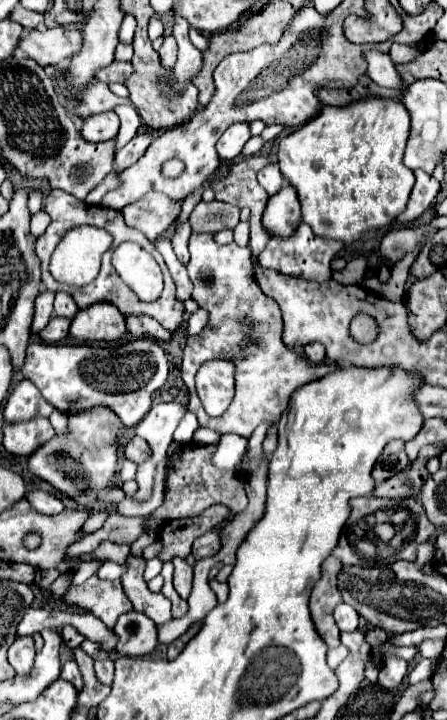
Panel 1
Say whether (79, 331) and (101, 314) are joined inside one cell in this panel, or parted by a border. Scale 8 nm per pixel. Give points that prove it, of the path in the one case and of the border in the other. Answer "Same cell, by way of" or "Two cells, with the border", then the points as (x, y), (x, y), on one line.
Same cell, by way of (90, 326)

